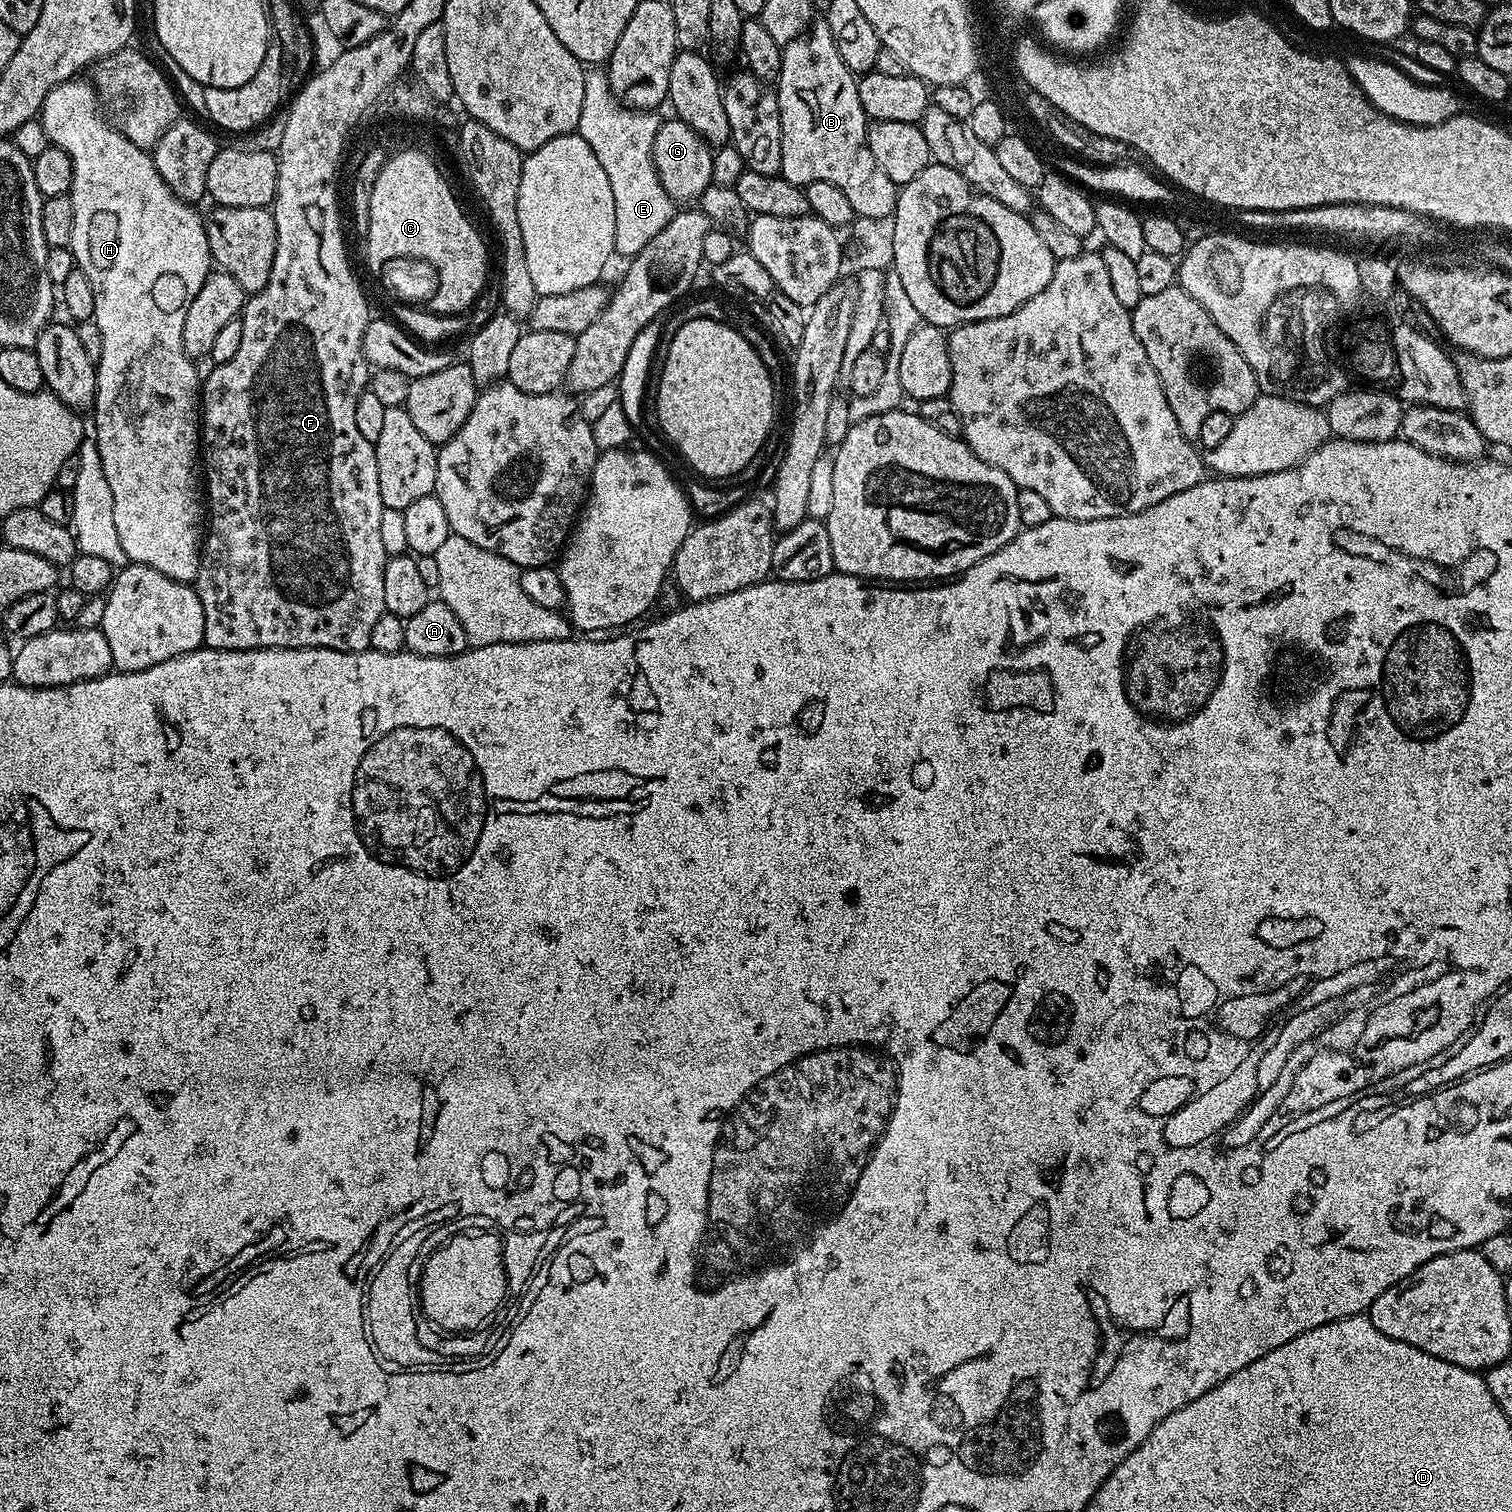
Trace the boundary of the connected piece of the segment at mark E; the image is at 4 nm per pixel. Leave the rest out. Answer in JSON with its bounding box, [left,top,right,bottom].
[578,70,674,258]

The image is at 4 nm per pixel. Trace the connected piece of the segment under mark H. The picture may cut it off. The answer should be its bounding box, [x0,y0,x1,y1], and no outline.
[38,78,214,584]

